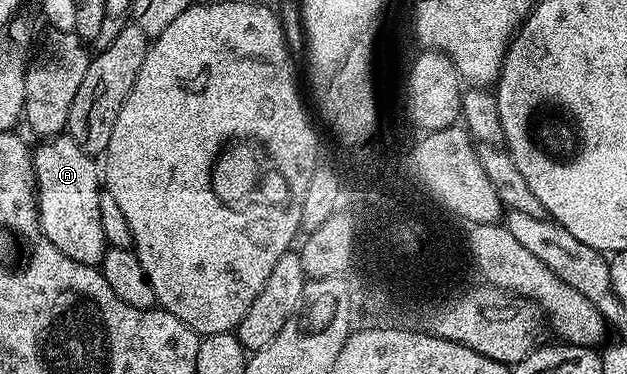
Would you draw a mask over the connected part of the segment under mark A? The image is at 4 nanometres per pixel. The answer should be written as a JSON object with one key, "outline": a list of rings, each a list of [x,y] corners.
{"outline":[[[63,134],[47,139],[39,148],[33,149],[37,171],[40,173],[40,203],[38,223],[41,235],[56,250],[68,254],[81,264],[101,265],[106,257],[108,243],[104,226],[100,226],[100,164],[80,144]]]}

